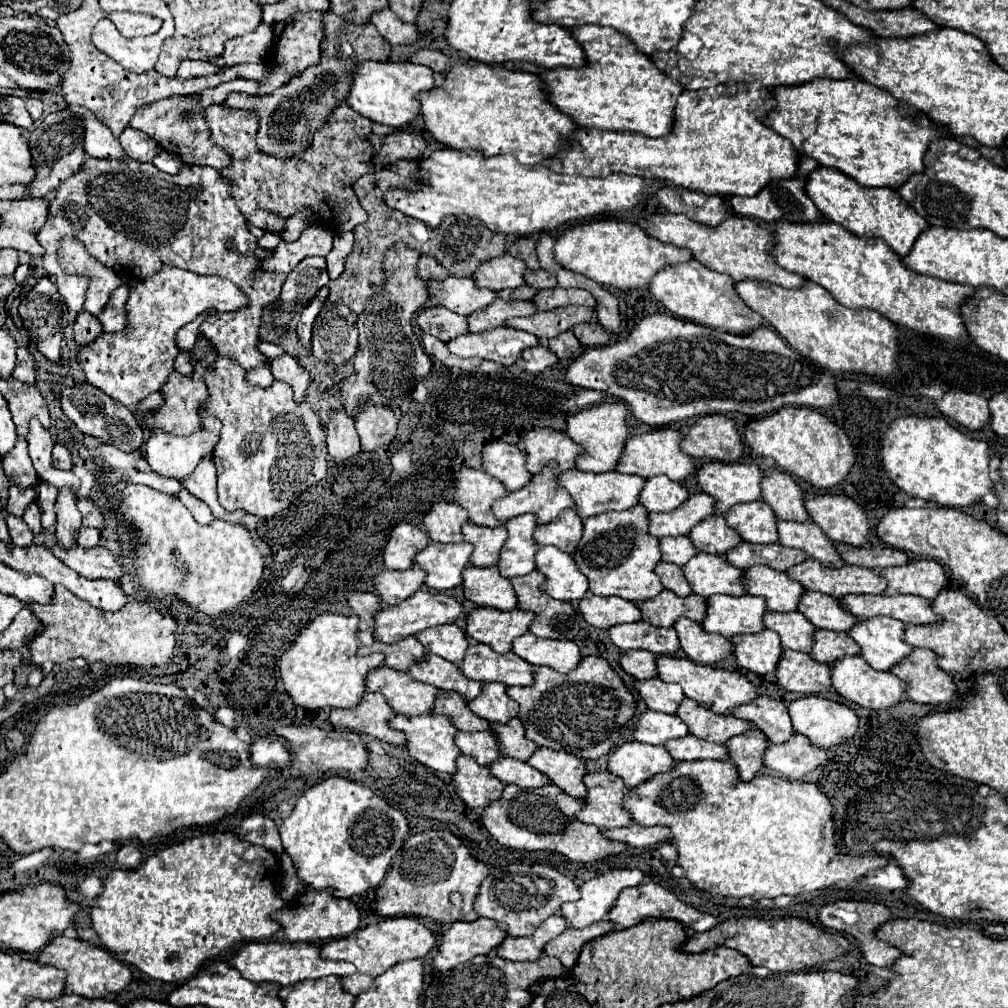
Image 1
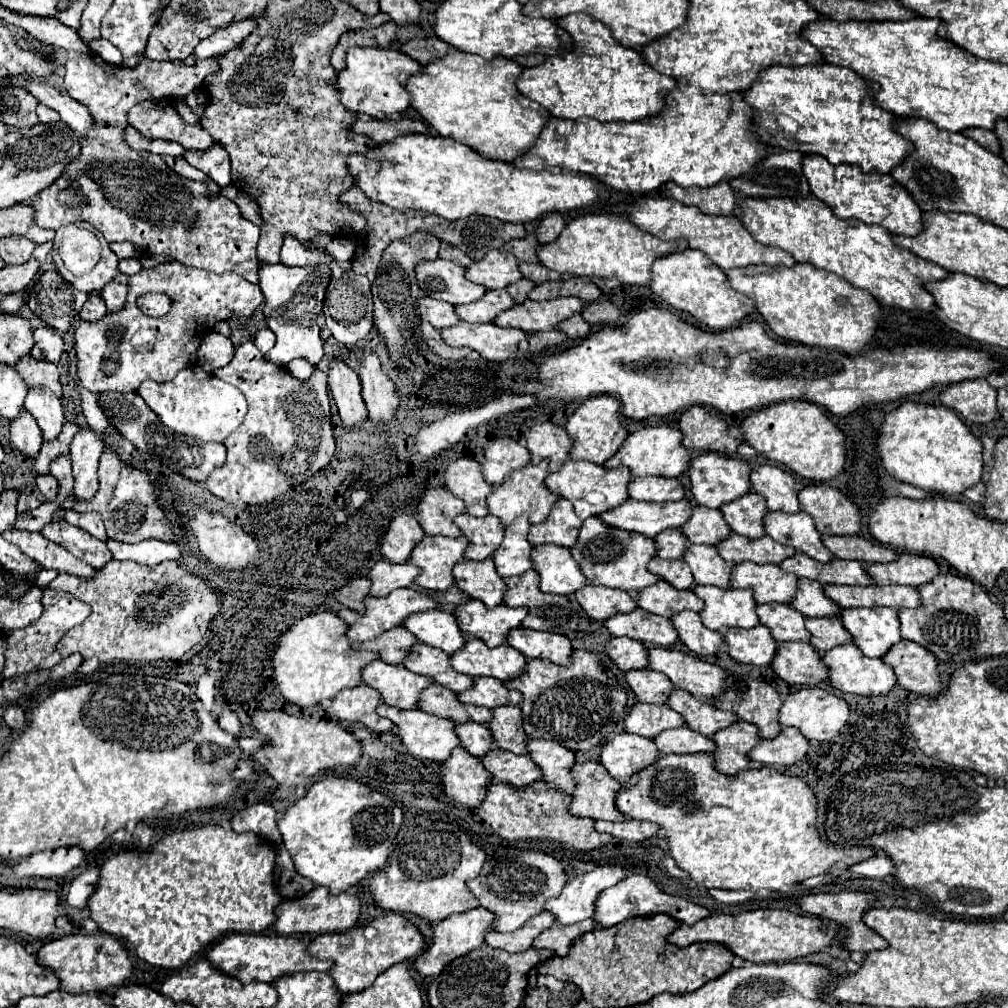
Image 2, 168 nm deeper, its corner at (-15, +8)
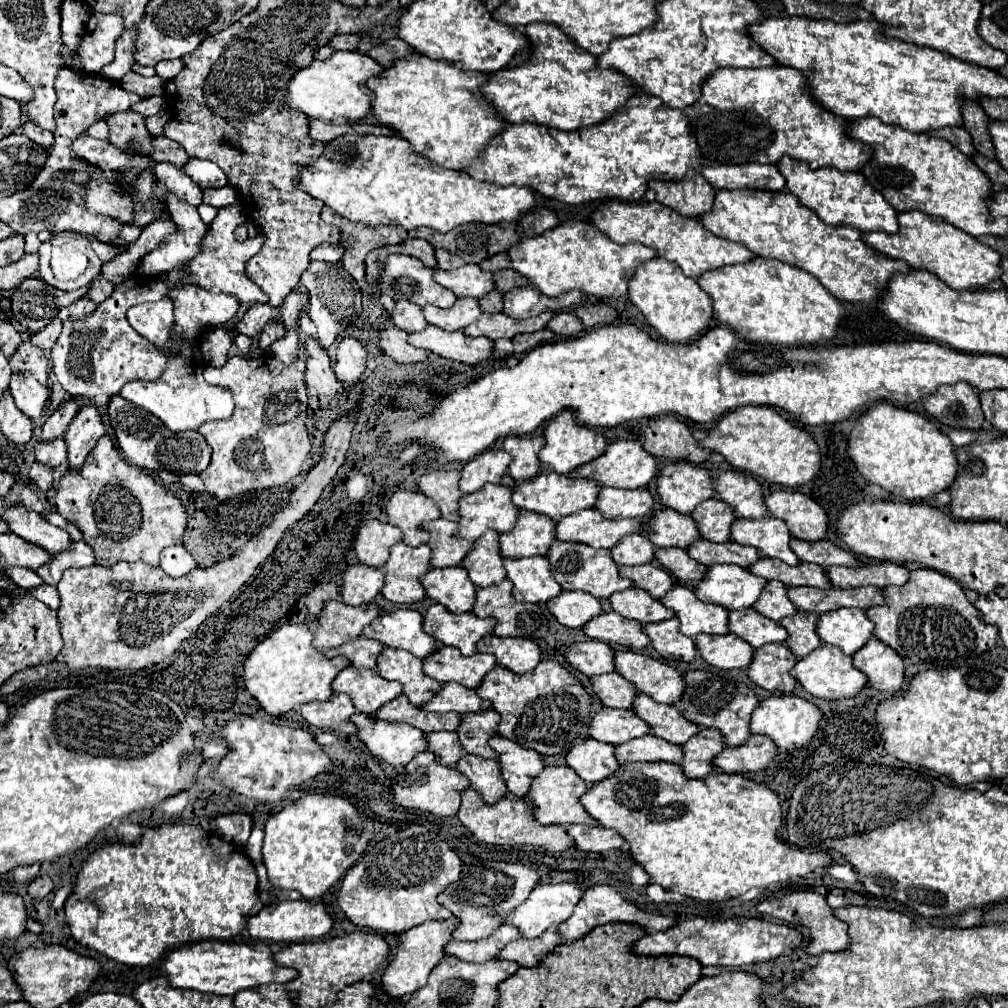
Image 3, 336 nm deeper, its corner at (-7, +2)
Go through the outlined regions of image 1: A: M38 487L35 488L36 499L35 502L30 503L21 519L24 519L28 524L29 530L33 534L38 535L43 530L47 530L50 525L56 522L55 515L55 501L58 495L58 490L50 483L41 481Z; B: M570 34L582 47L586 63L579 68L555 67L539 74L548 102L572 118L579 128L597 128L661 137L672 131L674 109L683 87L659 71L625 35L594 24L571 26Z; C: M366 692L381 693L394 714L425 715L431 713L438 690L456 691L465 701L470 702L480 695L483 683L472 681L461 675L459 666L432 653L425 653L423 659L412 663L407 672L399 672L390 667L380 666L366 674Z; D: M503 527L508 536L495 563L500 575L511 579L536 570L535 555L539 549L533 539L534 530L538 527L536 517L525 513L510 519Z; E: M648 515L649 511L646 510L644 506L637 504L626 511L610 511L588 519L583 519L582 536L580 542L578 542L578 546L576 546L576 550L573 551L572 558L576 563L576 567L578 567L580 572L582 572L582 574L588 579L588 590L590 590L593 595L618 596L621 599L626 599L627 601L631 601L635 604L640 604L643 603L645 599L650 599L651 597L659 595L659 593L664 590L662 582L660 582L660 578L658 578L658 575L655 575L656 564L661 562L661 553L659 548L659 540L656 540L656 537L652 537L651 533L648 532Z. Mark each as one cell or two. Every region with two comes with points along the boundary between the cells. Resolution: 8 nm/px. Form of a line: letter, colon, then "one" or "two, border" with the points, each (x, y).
A: two, border (35, 501), (40, 513), (40, 524), (43, 529)
B: one
C: two, border (407, 671), (412, 678), (432, 684), (439, 689)
D: one
E: one

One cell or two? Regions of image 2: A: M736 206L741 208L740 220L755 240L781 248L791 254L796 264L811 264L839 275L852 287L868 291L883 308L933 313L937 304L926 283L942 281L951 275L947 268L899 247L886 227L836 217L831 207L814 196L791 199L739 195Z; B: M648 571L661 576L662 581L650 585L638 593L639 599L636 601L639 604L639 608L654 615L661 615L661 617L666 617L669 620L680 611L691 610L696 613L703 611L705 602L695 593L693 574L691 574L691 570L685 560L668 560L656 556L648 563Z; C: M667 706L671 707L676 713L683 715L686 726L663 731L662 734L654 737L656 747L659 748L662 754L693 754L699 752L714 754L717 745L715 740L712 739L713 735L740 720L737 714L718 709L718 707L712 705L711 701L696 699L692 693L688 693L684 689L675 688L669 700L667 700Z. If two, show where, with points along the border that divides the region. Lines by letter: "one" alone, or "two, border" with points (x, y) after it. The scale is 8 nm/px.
A: one
B: two, border (662, 580), (677, 588), (692, 588)
C: two, border (685, 726), (689, 726), (711, 738)

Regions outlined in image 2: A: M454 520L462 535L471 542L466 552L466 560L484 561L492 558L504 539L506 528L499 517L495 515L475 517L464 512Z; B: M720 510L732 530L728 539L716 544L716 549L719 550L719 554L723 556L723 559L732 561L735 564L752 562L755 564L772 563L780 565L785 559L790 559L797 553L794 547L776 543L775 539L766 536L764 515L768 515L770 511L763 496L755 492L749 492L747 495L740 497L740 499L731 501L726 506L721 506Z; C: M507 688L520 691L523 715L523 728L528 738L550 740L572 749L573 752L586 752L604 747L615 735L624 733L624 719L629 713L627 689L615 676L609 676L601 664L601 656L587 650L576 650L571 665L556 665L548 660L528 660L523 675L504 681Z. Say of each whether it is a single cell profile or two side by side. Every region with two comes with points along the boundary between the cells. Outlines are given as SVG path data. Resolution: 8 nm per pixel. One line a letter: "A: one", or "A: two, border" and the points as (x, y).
A: one
B: two, border (732, 533), (735, 532), (751, 538), (765, 536)
C: one

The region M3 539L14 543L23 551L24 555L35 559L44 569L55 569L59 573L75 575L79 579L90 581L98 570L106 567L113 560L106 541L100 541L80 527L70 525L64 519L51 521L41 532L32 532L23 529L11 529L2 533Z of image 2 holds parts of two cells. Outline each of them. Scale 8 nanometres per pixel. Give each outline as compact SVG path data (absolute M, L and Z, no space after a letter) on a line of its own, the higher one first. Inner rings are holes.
M54 519L40 533L95 569L101 570L113 560L106 541L100 541L88 531L70 525L64 519Z
M11 529L2 533L3 539L14 543L24 555L35 559L44 569L55 569L59 573L75 575L79 579L90 581L98 569L71 555L67 549L47 539L40 532L23 529Z

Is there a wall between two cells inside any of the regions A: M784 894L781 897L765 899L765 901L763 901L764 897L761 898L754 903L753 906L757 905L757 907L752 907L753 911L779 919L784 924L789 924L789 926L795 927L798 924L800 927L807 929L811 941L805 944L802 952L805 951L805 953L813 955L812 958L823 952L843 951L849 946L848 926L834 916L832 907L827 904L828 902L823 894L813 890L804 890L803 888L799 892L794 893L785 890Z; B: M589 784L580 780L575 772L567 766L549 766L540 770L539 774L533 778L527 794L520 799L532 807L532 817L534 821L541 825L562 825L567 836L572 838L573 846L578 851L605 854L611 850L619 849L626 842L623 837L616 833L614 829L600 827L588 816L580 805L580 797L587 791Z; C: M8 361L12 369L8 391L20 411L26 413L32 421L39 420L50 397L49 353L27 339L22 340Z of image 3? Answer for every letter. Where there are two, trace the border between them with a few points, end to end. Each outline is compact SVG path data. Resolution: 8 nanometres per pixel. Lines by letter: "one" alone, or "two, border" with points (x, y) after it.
A: one
B: two, border (596, 825), (572, 823), (564, 826)
C: two, border (12, 372), (30, 372), (41, 383), (47, 385)

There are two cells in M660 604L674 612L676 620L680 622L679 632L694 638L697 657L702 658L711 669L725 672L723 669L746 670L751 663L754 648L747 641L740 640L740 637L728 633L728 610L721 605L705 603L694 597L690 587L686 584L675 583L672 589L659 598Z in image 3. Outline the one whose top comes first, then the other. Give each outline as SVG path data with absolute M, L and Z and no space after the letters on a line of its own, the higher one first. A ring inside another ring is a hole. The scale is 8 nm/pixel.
M675 583L658 601L674 612L676 620L680 622L679 632L683 635L695 638L700 634L728 633L729 611L721 605L700 601L686 584Z
M730 633L724 635L700 634L694 638L697 657L702 658L711 669L746 670L751 663L754 648L740 637Z

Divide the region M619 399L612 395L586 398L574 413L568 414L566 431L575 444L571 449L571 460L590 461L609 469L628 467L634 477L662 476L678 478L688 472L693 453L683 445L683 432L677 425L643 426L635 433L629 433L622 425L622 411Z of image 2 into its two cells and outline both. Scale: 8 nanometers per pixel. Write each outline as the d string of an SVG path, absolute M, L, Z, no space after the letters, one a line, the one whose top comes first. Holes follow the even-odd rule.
M600 395L586 398L574 413L568 414L566 431L573 437L575 444L571 449L571 460L590 461L596 465L604 465L607 460L619 451L624 440L630 434L622 425L622 411L619 399L612 395Z
M677 425L668 426L643 426L635 433L631 433L624 440L623 445L613 458L604 463L604 467L614 469L617 467L628 467L634 477L662 476L678 478L685 471L688 472L693 453L689 452L682 442L683 432Z

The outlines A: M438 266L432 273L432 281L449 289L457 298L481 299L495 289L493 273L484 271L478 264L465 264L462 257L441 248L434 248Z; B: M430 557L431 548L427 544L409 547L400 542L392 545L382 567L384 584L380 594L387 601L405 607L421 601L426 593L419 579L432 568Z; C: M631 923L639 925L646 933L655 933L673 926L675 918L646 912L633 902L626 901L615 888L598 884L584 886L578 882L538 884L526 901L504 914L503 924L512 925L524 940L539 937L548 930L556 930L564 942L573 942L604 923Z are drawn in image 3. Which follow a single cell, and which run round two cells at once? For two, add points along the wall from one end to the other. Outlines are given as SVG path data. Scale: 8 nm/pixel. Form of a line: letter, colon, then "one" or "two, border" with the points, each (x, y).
A: two, border (464, 264), (447, 269), (438, 266)
B: one
C: two, border (585, 887), (572, 912), (556, 929)

